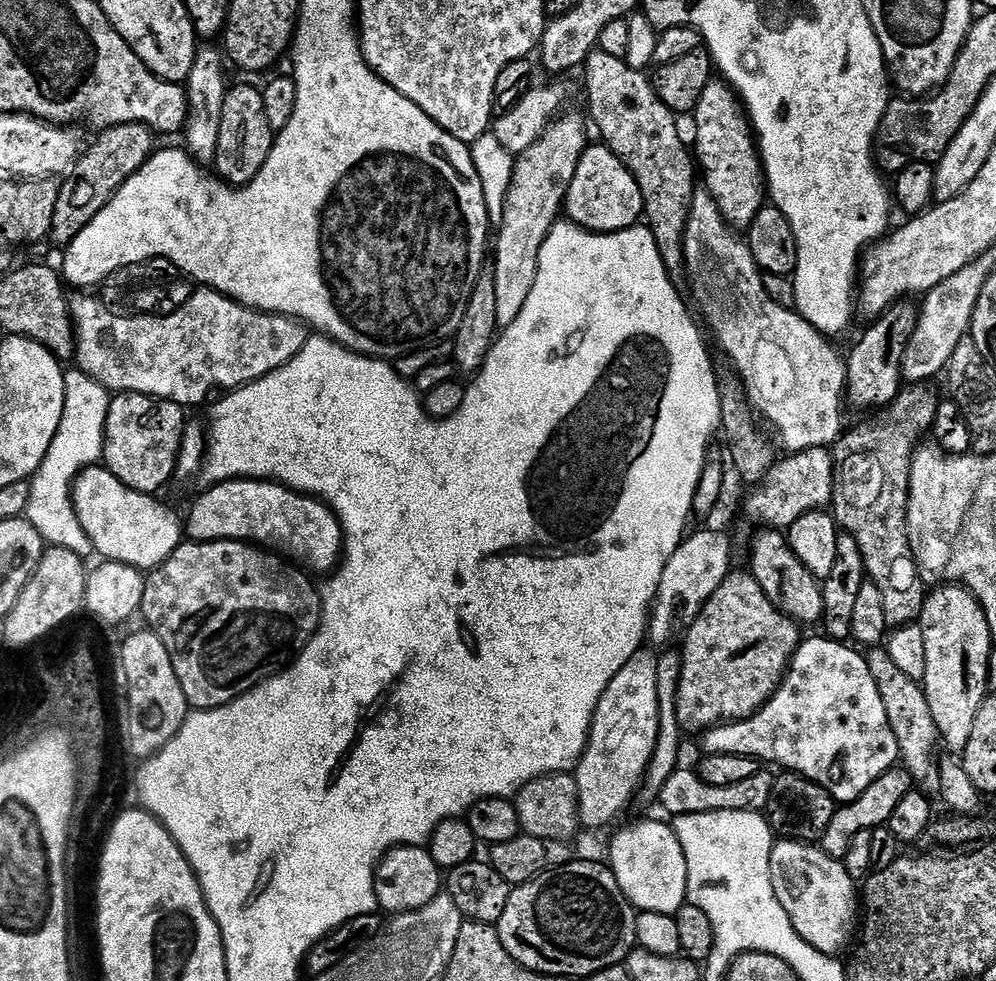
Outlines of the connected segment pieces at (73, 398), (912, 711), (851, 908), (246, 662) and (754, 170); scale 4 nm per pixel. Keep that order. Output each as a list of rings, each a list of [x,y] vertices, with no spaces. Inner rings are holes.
[[[70,368],[65,371],[63,418],[59,423],[59,433],[54,436],[46,458],[43,459],[38,471],[30,480],[33,484],[40,484],[44,492],[60,484],[60,500],[36,500],[34,508],[32,508],[32,503],[28,502],[24,513],[29,523],[35,527],[44,520],[44,516],[40,516],[40,504],[60,504],[60,516],[54,516],[48,528],[39,528],[37,532],[42,534],[45,543],[52,546],[64,546],[83,558],[93,555],[95,548],[84,527],[77,520],[76,508],[72,504],[71,489],[80,472],[97,463],[103,455],[105,420],[109,412],[111,397],[108,389],[89,378],[79,368],[73,368],[73,370]]]
[[[876,646],[869,649],[865,660],[870,666],[870,674],[873,675],[874,682],[878,685],[882,702],[885,703],[887,720],[894,730],[905,767],[912,774],[913,779],[920,780],[928,777],[932,772],[931,754],[937,738],[940,738],[940,731],[932,718],[923,687],[919,681],[910,678],[908,674],[903,674],[885,647]]]
[[[777,839],[772,845],[770,870],[774,894],[789,915],[794,930],[814,950],[835,957],[854,940],[852,923],[858,920],[857,881],[852,879],[843,859],[828,856],[815,843],[791,839]]]
[[[205,540],[203,542],[182,542],[170,554],[168,561],[161,564],[159,568],[155,569],[154,574],[147,577],[144,586],[142,617],[144,616],[145,622],[148,623],[145,625],[155,632],[158,638],[162,638],[162,642],[168,647],[174,674],[178,674],[178,682],[193,709],[207,710],[224,707],[232,700],[246,695],[257,684],[277,675],[304,651],[305,646],[310,643],[316,631],[320,629],[322,596],[317,585],[315,588],[303,574],[305,575],[299,567],[285,562],[279,555],[273,554],[263,547],[253,546],[242,540]]]
[[[714,78],[696,104],[695,116],[694,150],[701,171],[706,172],[705,189],[711,193],[728,223],[738,222],[743,230],[749,229],[765,207],[768,191],[762,157],[743,103],[727,81]]]

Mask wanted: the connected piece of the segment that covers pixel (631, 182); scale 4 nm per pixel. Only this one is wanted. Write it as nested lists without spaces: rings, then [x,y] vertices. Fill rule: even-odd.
[[[603,142],[594,144],[585,147],[582,158],[578,162],[578,170],[574,170],[574,178],[568,187],[567,219],[577,228],[585,228],[587,232],[599,232],[601,234],[605,232],[625,232],[627,228],[637,227],[645,215],[645,204],[638,182],[631,170],[608,148],[608,145]]]

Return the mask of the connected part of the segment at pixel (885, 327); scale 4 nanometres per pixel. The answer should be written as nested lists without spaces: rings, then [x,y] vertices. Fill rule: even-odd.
[[[900,307],[890,308],[879,317],[864,334],[860,342],[847,357],[848,379],[846,398],[858,408],[872,404],[890,404],[900,393],[902,381],[900,352],[896,350],[896,334],[902,330],[902,312]],[[900,384],[900,385],[899,385]]]

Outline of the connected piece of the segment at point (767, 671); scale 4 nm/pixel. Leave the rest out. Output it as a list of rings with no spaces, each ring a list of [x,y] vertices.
[[[733,571],[714,590],[714,594],[700,609],[692,629],[688,632],[688,641],[682,647],[680,663],[680,690],[676,695],[678,722],[685,733],[703,733],[715,728],[717,724],[731,724],[745,720],[760,711],[779,688],[789,671],[792,655],[802,639],[801,625],[773,603],[764,593],[751,571]]]

